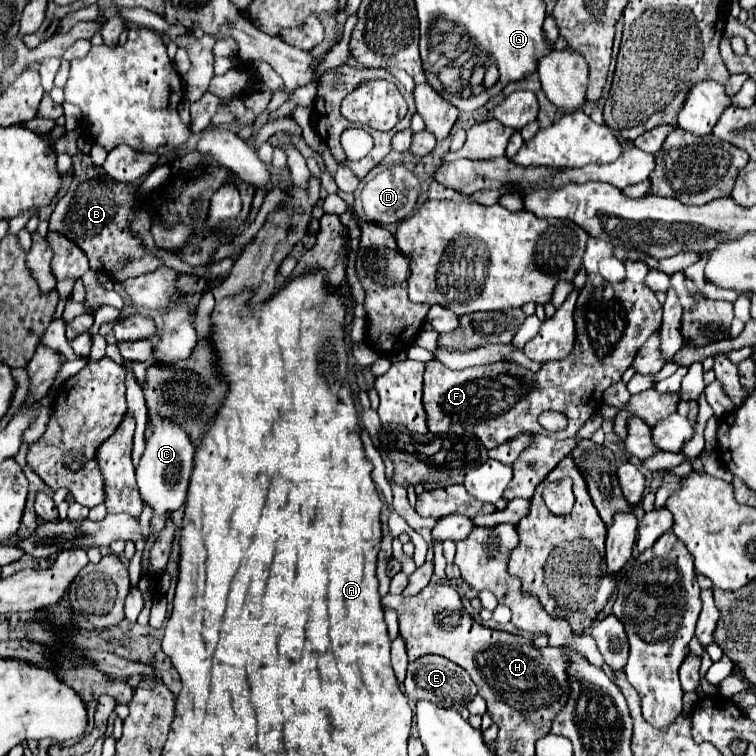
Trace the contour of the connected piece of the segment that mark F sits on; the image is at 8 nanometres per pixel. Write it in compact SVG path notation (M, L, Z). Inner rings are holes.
M628 260L628 280L614 284L604 290L600 288L598 294L590 292L580 292L578 302L576 302L576 348L572 354L564 360L556 362L546 362L538 372L526 370L524 366L508 360L500 360L494 364L486 366L472 366L464 370L450 370L438 360L426 362L426 372L424 372L424 408L428 414L428 428L432 434L440 432L472 432L488 450L500 446L506 440L512 440L518 432L538 432L544 436L550 436L558 440L558 436L570 436L574 438L578 430L590 420L592 414L598 412L602 406L602 394L606 388L612 384L620 382L622 374L626 368L630 368L630 362L634 360L636 350L630 354L630 348L642 346L646 342L646 330L660 330L662 324L662 306L656 300L654 292L650 292L644 284L644 276L648 272L648 266L644 260ZM544 410L558 410L568 416L568 428L562 432L548 432L538 424L538 416Z

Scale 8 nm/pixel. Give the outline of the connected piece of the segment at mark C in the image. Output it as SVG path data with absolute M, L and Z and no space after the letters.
M154 418L154 432L146 440L146 450L140 458L140 466L136 468L136 480L142 500L154 508L154 514L172 512L184 504L188 492L188 480L194 464L192 458L194 458L194 446L188 440L186 432L166 420Z

